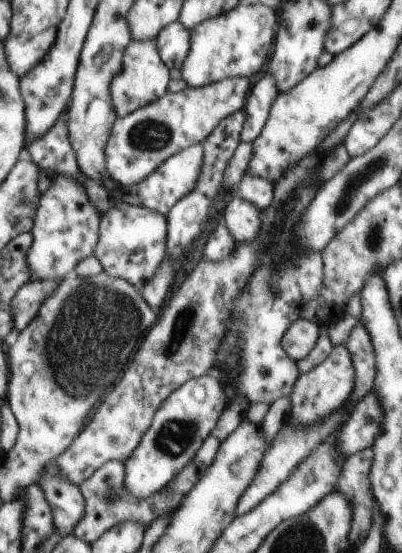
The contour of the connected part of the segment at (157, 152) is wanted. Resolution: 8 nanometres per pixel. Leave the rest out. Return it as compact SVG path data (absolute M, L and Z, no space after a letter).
M246 77L222 79L218 83L211 83L204 87L194 88L187 86L179 92L167 91L166 95L163 95L160 99L137 109L126 117L116 119L116 123L112 127L112 133L109 135L106 149L104 149L106 169L110 177L120 185L120 189L144 181L166 159L170 159L172 155L182 149L202 144L212 131L220 125L223 119L242 110L246 105L250 90L251 84Z

